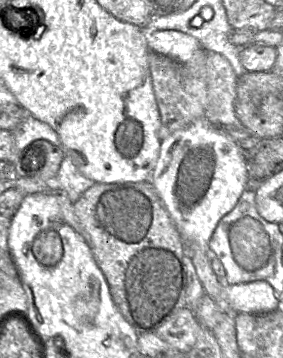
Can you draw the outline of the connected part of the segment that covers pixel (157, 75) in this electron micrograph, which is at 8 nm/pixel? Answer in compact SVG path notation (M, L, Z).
M204 49L196 52L188 62L180 62L162 54L149 52L148 62L161 120L158 131L160 140L199 119L219 128L236 142L252 135L236 116L238 76L224 56Z

